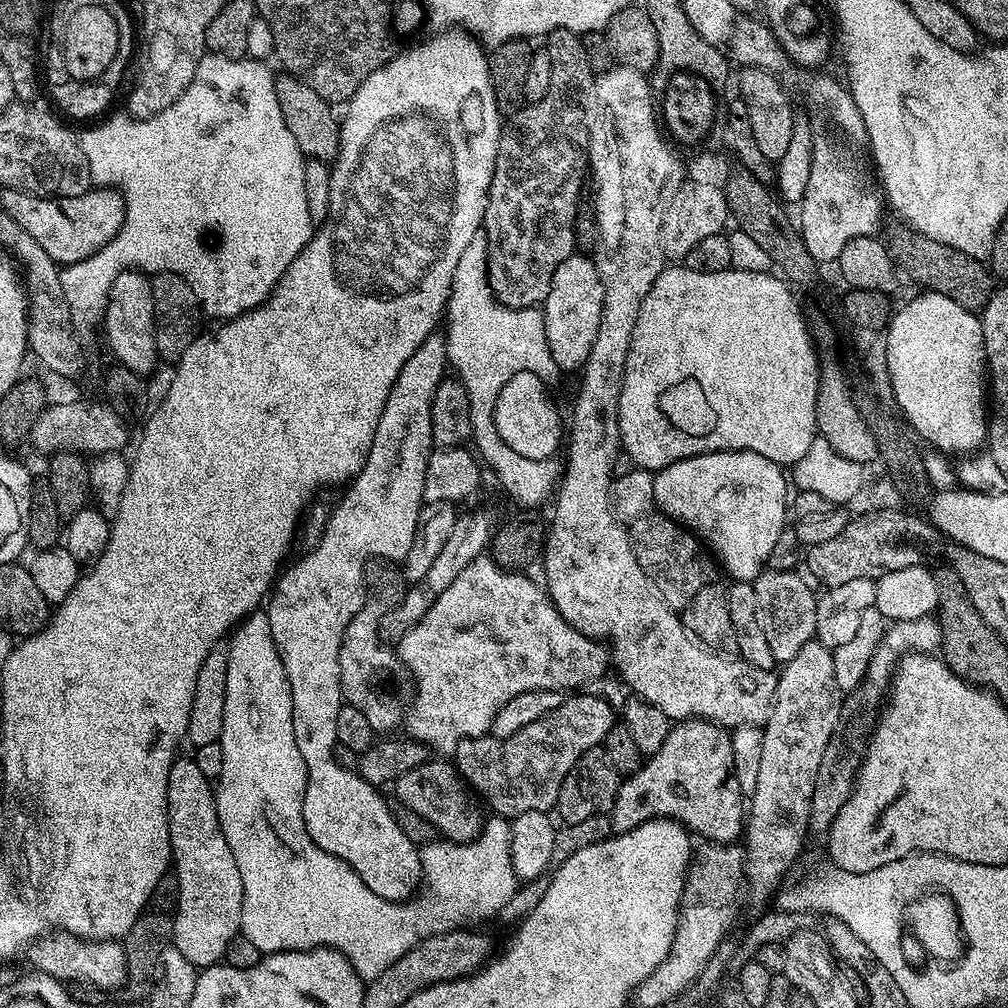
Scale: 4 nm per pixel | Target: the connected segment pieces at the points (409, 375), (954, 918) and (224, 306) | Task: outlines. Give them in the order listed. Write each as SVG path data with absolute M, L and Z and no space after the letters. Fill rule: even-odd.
M443 335L427 336L422 346L418 346L418 350L410 354L406 366L398 370L394 386L390 386L390 398L386 398L382 418L378 418L378 430L374 430L374 442L362 470L343 489L344 497L329 514L316 549L293 568L285 567L279 573L266 604L270 634L274 638L274 646L282 658L282 666L290 682L294 742L298 742L302 762L306 762L306 794L302 802L302 818L306 830L315 844L326 850L326 854L346 861L356 871L358 878L362 878L362 882L366 882L366 886L374 890L374 894L397 902L407 901L421 887L420 848L402 830L402 826L398 826L395 811L391 807L388 809L388 804L380 793L383 791L377 785L363 780L359 771L344 768L336 761L338 710L341 704L345 703L344 692L340 689L338 658L346 626L350 626L354 614L358 614L364 604L366 569L376 561L402 562L406 554L410 554L410 546L414 546L416 531L420 529L420 510L425 503L426 466L434 451L434 390L438 390L438 386L446 379L449 368Z
M924 888L924 892L916 892L912 900L904 900L904 908L900 908L902 916L896 916L896 960L900 964L908 964L912 972L948 972L948 976L960 976L956 968L968 960L968 952L972 952L972 940L968 940L968 928L964 928L964 912L960 912L960 904L956 904L956 896L948 892L948 888ZM906 925L910 927L911 936L920 944L923 955L914 962L902 954L902 938L906 935Z
M206 54L198 62L198 70L194 70L194 78L190 82L187 90L177 98L173 104L166 106L166 110L162 110L162 114L151 116L148 120L138 120L131 115L123 114L124 116L116 116L113 120L108 120L105 124L102 122L93 123L91 126L85 127L79 133L80 145L82 146L82 154L86 154L88 165L90 166L90 174L92 175L93 185L101 188L114 188L119 192L120 197L124 200L124 221L118 230L118 234L106 246L102 246L100 252L95 252L90 258L86 258L77 264L65 264L60 268L60 277L62 278L62 291L68 292L100 292L100 305L104 308L108 304L108 291L110 286L114 286L114 278L118 278L118 274L129 270L139 270L145 274L155 274L158 272L173 272L175 276L181 276L187 284L192 285L196 293L196 303L200 305L201 313L205 317L213 316L216 322L232 320L236 316L241 316L243 312L249 312L251 308L257 308L259 304L263 304L267 300L268 295L276 288L276 283L282 278L282 274L286 274L286 270L290 266L290 262L294 262L294 258L298 258L298 254L312 240L314 225L310 218L310 210L306 210L306 172L304 165L306 157L304 151L298 146L298 142L294 142L294 134L290 134L290 130L286 130L286 118L282 118L282 106L278 106L278 94L276 93L276 76L274 72L268 69L267 63L251 58L241 58L232 60L229 56L217 56L215 54Z

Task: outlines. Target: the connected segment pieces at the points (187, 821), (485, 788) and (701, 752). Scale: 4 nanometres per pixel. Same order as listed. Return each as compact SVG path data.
M177 758L170 766L168 779L168 833L172 843L171 863L174 875L178 878L180 895L176 897L176 921L172 927L171 943L197 970L211 968L223 961L226 946L241 931L242 918L242 874L238 874L238 862L234 862L234 854L230 854L230 845L226 842L226 834L222 834L222 826L218 822L216 794L213 781L198 770L195 759Z
M584 694L561 699L558 707L542 719L530 722L530 726L522 726L510 738L502 740L489 734L458 744L454 753L456 771L476 796L493 808L495 815L511 818L526 814L526 810L555 809L566 774L570 774L578 758L603 745L606 734L617 723L617 713L607 699L580 695Z
M682 720L673 723L672 729L666 734L666 742L662 742L662 750L658 750L658 754L647 757L643 766L637 770L634 775L627 777L621 783L616 801L611 810L612 830L613 833L619 834L628 832L631 828L638 827L642 822L647 820L674 820L677 824L683 824L688 829L689 833L697 834L701 832L704 835L703 839L708 842L717 844L731 844L741 839L742 833L746 828L746 794L738 786L738 778L734 770L734 746L732 745L732 732L727 728L721 728L718 724L711 724L709 720Z

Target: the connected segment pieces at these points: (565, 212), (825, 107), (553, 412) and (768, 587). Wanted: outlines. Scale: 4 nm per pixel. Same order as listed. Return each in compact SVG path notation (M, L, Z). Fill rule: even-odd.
M565 28L548 33L546 43L552 67L550 90L546 90L537 104L525 103L524 107L511 113L501 127L494 178L490 182L484 211L482 230L488 239L488 285L492 297L508 308L543 305L554 270L558 270L558 266L573 255L576 248L576 214L582 208L582 180L590 164L586 155L588 132L590 136L590 112L586 107L590 100L588 63L585 63L587 52L581 37Z
M820 74L807 75L810 77L802 86L807 112L805 115L811 126L812 152L809 185L806 186L798 208L800 211L798 230L811 256L817 260L817 263L824 264L830 260L837 261L847 242L862 236L873 236L878 232L881 197L878 192L876 194L872 186L866 124L862 120L861 111L858 110L852 93L841 81L839 83L828 76L816 75Z
M519 372L510 378L497 396L494 406L494 422L497 423L498 433L502 436L507 446L523 458L550 459L557 455L556 451L562 448L562 432L560 436L560 412L556 409L554 401L548 397L548 388L545 377L529 372Z
M765 570L751 581L754 595L758 598L758 622L762 625L762 631L766 633L770 651L777 662L786 662L794 658L794 654L798 654L798 650L802 650L802 646L806 646L806 642L810 642L816 635L818 596L815 591L812 593L813 585L798 573L796 570Z

